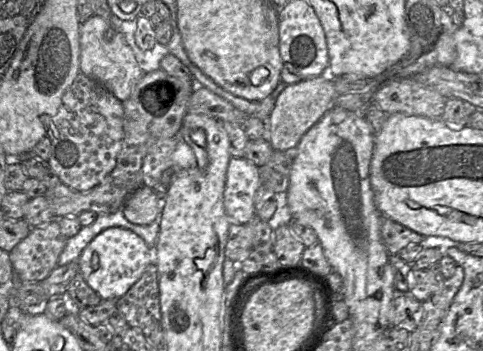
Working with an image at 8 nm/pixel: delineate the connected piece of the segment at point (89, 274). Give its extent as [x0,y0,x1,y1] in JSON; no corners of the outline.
[78,227,151,300]

